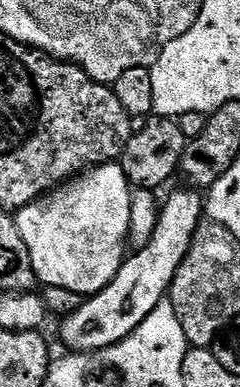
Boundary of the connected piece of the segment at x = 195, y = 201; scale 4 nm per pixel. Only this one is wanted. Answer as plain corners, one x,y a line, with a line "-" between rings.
200,191
173,192
165,200
165,205
160,205
157,214
157,225
153,228
153,237
147,242
145,248
136,249
128,258
121,261
119,274
111,278
109,285
102,292
95,292
66,318
61,324
61,340
66,344
68,351
73,354
97,352
100,348
110,348
118,344
132,332
159,306
161,300
166,299
171,282
187,250
193,240
194,230
203,222
203,196

